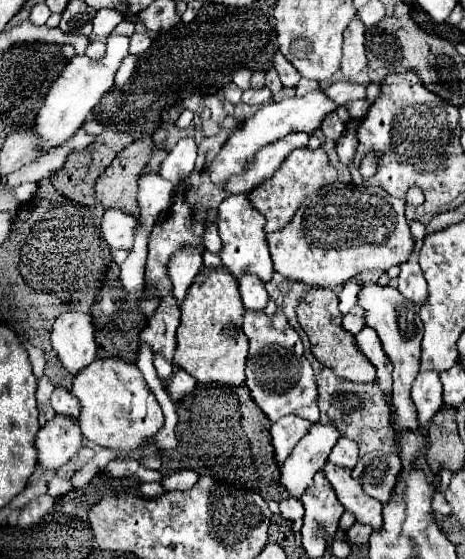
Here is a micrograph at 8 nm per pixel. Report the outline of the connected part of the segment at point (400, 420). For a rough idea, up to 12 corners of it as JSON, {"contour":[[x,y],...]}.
{"contour":[[364,284],[358,306],[394,364],[392,430],[416,432],[410,400],[420,370],[418,306]]}

